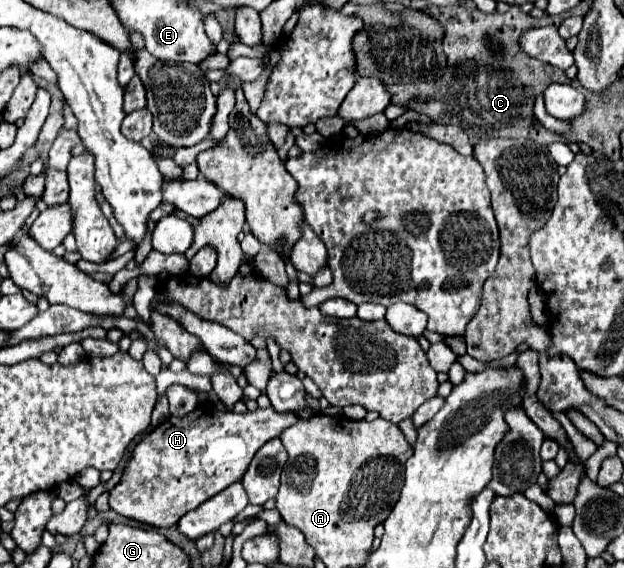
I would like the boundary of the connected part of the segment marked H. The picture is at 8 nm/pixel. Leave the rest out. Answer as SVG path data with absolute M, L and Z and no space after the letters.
M210 403L198 405L186 417L168 417L134 447L132 459L128 461L120 483L110 491L110 507L124 517L148 523L152 527L172 527L184 513L200 507L204 501L208 501L228 485L240 481L262 443L278 437L286 427L294 425L296 421L300 421L300 417L294 411L278 413L268 407L246 411L240 415L234 411L226 413Z

